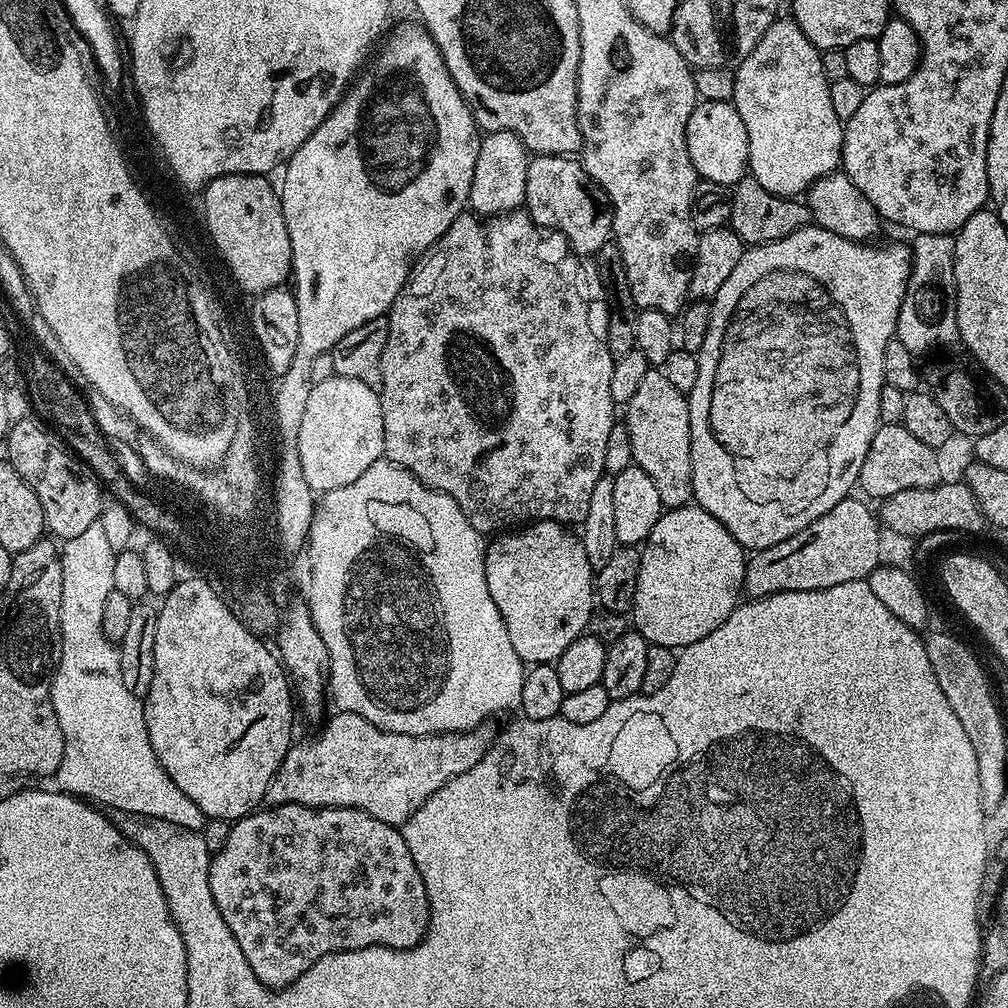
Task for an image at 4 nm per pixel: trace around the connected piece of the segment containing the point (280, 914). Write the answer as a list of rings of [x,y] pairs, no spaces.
[[[277,804],[275,806],[261,807],[259,810],[251,812],[249,816],[244,816],[240,820],[235,821],[229,827],[226,846],[222,846],[222,850],[213,855],[208,873],[210,874],[208,885],[214,894],[214,902],[222,914],[222,919],[226,921],[226,926],[230,926],[230,934],[234,934],[234,938],[238,938],[238,946],[242,950],[242,954],[246,954],[246,962],[250,966],[250,970],[254,970],[254,974],[263,982],[265,988],[279,990],[285,988],[288,984],[293,984],[295,980],[302,978],[302,974],[306,974],[306,970],[310,970],[310,966],[314,966],[314,962],[318,962],[318,958],[322,958],[331,952],[345,952],[346,950],[358,950],[359,948],[371,948],[373,946],[381,948],[412,948],[415,944],[420,944],[424,940],[424,935],[428,933],[430,902],[426,894],[426,886],[422,882],[422,874],[410,854],[410,846],[406,846],[404,841],[403,831],[397,825],[387,824],[378,818],[374,818],[374,814],[366,814],[366,810],[361,808],[307,808],[301,804]]]

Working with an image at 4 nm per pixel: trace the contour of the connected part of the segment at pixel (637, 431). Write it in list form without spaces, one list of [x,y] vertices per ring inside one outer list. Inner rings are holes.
[[[649,370],[642,378],[634,398],[626,405],[626,423],[630,434],[630,450],[635,467],[646,470],[654,486],[658,486],[658,498],[665,509],[682,508],[693,503],[692,499],[692,463],[690,462],[690,410],[685,393],[673,386],[663,370]]]

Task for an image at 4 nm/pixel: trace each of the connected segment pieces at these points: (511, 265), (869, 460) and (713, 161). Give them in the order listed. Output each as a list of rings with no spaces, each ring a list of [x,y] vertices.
[[[527,211],[505,212],[503,216],[494,216],[485,220],[475,214],[462,214],[452,223],[450,230],[446,230],[446,234],[442,234],[442,238],[433,248],[427,248],[422,253],[415,266],[412,267],[408,281],[402,286],[398,298],[386,313],[388,317],[388,337],[386,338],[386,350],[382,358],[382,382],[378,389],[380,405],[382,406],[382,422],[384,423],[383,459],[389,460],[391,464],[397,464],[406,470],[410,470],[410,474],[414,474],[414,478],[418,478],[428,488],[450,494],[450,498],[454,498],[458,502],[462,514],[466,514],[470,526],[474,526],[474,530],[478,530],[481,534],[489,534],[488,532],[496,534],[501,530],[508,530],[513,526],[524,526],[537,520],[555,520],[556,523],[565,526],[583,525],[586,518],[586,510],[590,510],[590,498],[594,491],[594,486],[598,483],[598,478],[605,475],[606,442],[610,438],[610,430],[614,423],[614,417],[612,417],[614,405],[610,398],[610,374],[614,374],[614,366],[612,365],[614,357],[610,354],[608,339],[606,338],[606,326],[608,325],[610,308],[603,299],[600,301],[596,297],[596,292],[592,289],[591,282],[588,281],[588,272],[580,264],[583,264],[581,257],[577,256],[568,247],[568,239],[561,232],[549,232],[537,228],[536,223],[529,218]]]
[[[881,424],[870,442],[870,450],[866,450],[866,462],[862,462],[859,491],[864,491],[865,497],[887,498],[900,490],[934,487],[942,480],[940,460],[936,456],[939,456],[937,449],[926,446],[926,442],[918,442],[903,424]]]
[[[700,100],[686,122],[686,150],[700,180],[734,186],[748,172],[746,126],[731,102]]]

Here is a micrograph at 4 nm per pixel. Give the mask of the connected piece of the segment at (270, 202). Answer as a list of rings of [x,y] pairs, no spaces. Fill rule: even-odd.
[[[222,175],[211,180],[212,188],[207,197],[208,218],[214,237],[236,270],[233,281],[239,283],[248,294],[259,294],[266,289],[281,287],[291,277],[292,247],[289,231],[285,215],[282,214],[279,193],[275,185],[272,186],[267,180],[265,175]]]

